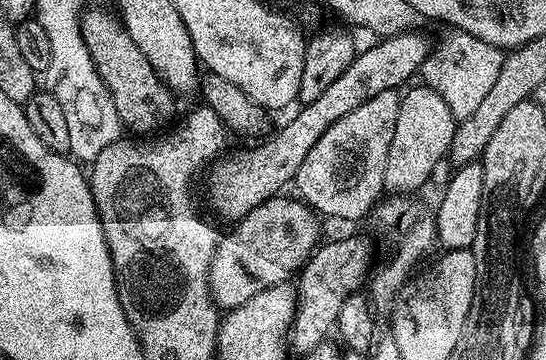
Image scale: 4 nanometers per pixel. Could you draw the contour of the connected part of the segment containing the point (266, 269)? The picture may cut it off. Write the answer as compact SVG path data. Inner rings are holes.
M285 196L271 197L259 206L253 207L243 218L234 222L232 229L235 230L232 233L224 232L222 234L211 264L211 297L220 310L236 309L241 307L241 303L249 303L249 299L253 299L253 295L257 295L274 285L290 282L307 264L311 254L320 244L320 218L315 210L302 199Z

